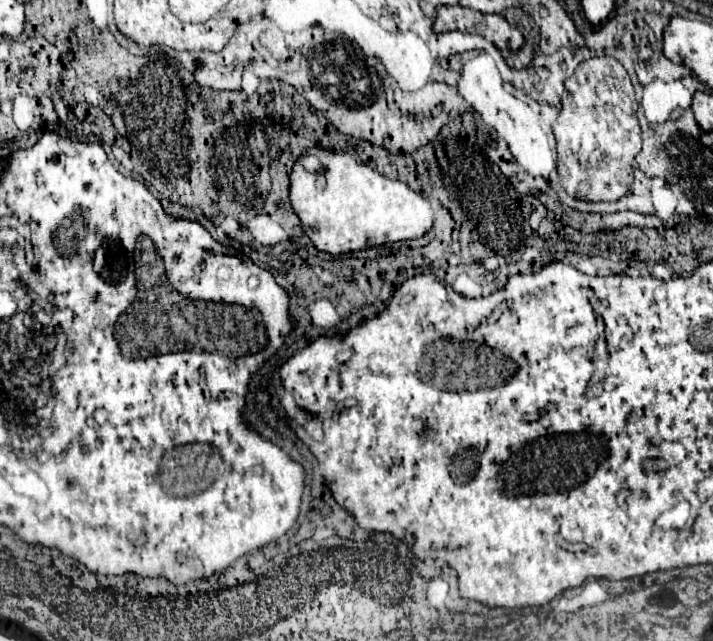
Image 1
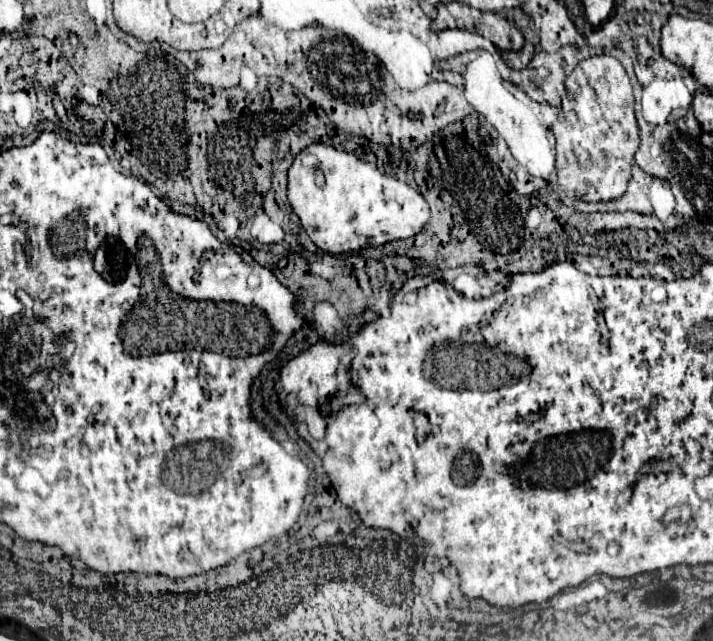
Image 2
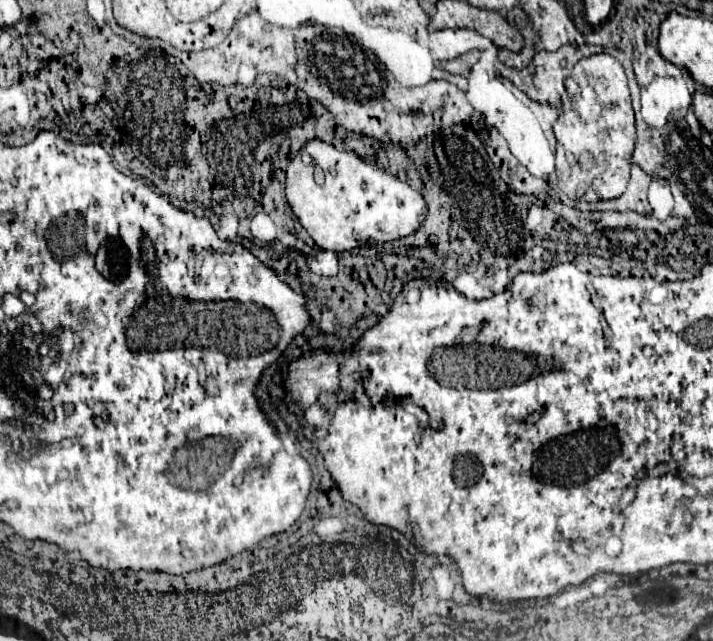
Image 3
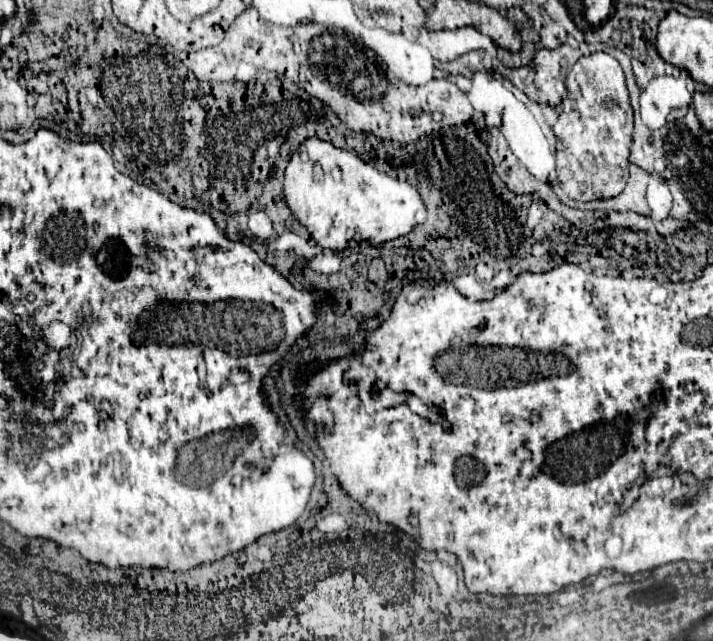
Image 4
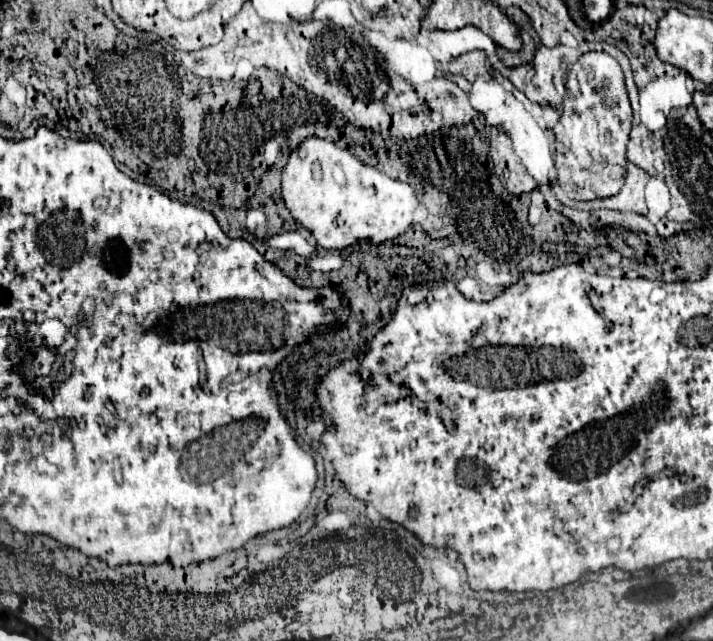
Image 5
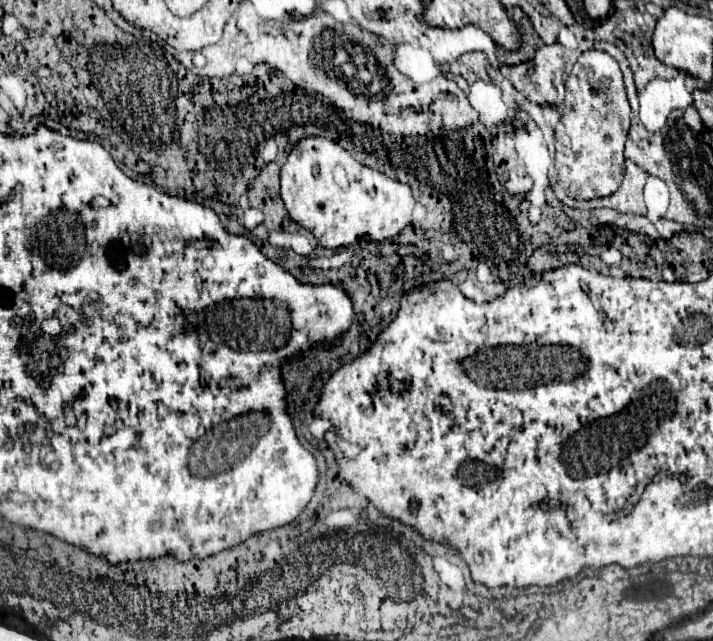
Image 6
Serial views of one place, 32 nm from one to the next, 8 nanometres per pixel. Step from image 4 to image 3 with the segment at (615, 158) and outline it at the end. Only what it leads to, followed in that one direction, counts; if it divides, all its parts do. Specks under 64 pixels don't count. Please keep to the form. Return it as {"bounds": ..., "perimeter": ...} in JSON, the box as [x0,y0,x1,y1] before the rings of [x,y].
{"bounds":[554,54,636,202],"perimeter":[[[592,54],[582,58],[574,68],[572,74],[566,78],[566,96],[562,100],[562,112],[558,122],[554,124],[556,134],[556,172],[558,172],[558,186],[572,198],[584,202],[596,200],[612,200],[620,196],[628,184],[630,176],[630,156],[636,142],[636,126],[634,126],[634,110],[628,90],[628,80],[624,68],[614,56],[608,54]]]}

